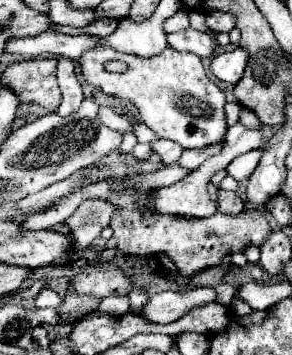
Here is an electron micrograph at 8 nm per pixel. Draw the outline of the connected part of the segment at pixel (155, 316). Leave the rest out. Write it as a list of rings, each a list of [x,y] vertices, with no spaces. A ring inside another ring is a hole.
[[[192,287],[186,291],[166,291],[148,299],[142,317],[154,323],[172,323],[196,307],[216,303],[216,293],[210,287]]]

